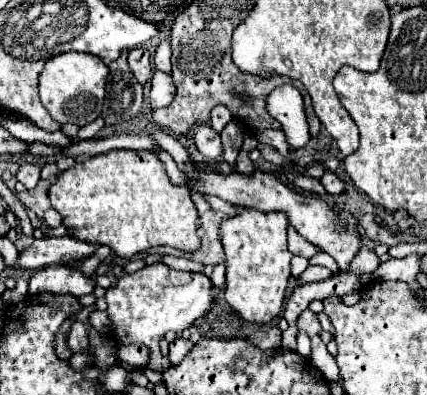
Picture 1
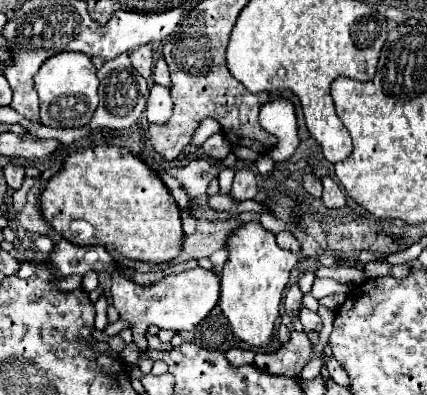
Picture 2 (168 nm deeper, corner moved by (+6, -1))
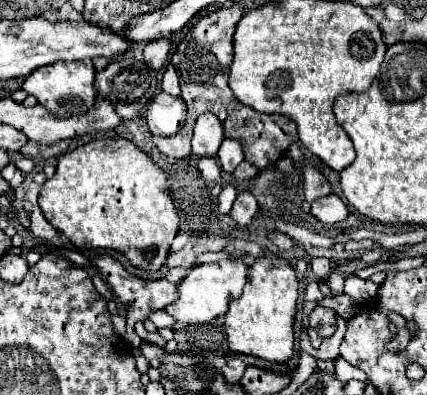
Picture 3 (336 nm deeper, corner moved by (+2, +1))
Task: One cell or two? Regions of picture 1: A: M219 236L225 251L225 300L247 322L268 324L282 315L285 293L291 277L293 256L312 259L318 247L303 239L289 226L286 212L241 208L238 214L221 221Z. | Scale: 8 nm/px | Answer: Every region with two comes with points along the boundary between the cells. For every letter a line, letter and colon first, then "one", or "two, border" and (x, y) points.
A: two, border (288, 225), (286, 228), (286, 243), (288, 250), (293, 255)

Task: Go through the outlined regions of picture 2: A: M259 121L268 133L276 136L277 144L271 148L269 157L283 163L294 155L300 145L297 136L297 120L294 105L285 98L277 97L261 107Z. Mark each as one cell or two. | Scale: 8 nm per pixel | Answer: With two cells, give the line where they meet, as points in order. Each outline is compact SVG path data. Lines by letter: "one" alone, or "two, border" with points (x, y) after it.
A: one

